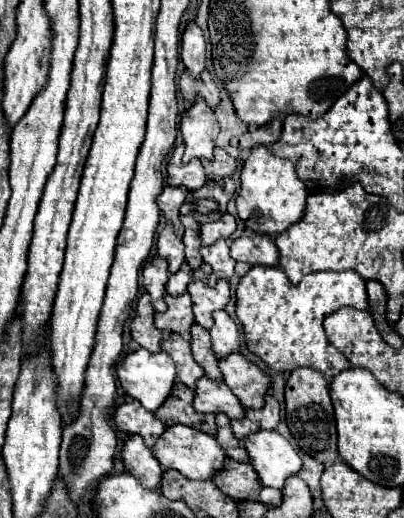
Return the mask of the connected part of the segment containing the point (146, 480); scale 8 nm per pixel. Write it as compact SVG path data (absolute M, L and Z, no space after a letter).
M131 435L121 449L121 459L125 465L125 471L131 473L139 483L147 489L157 489L161 483L161 467L157 459L153 457L151 449L145 447L143 439L139 435Z

